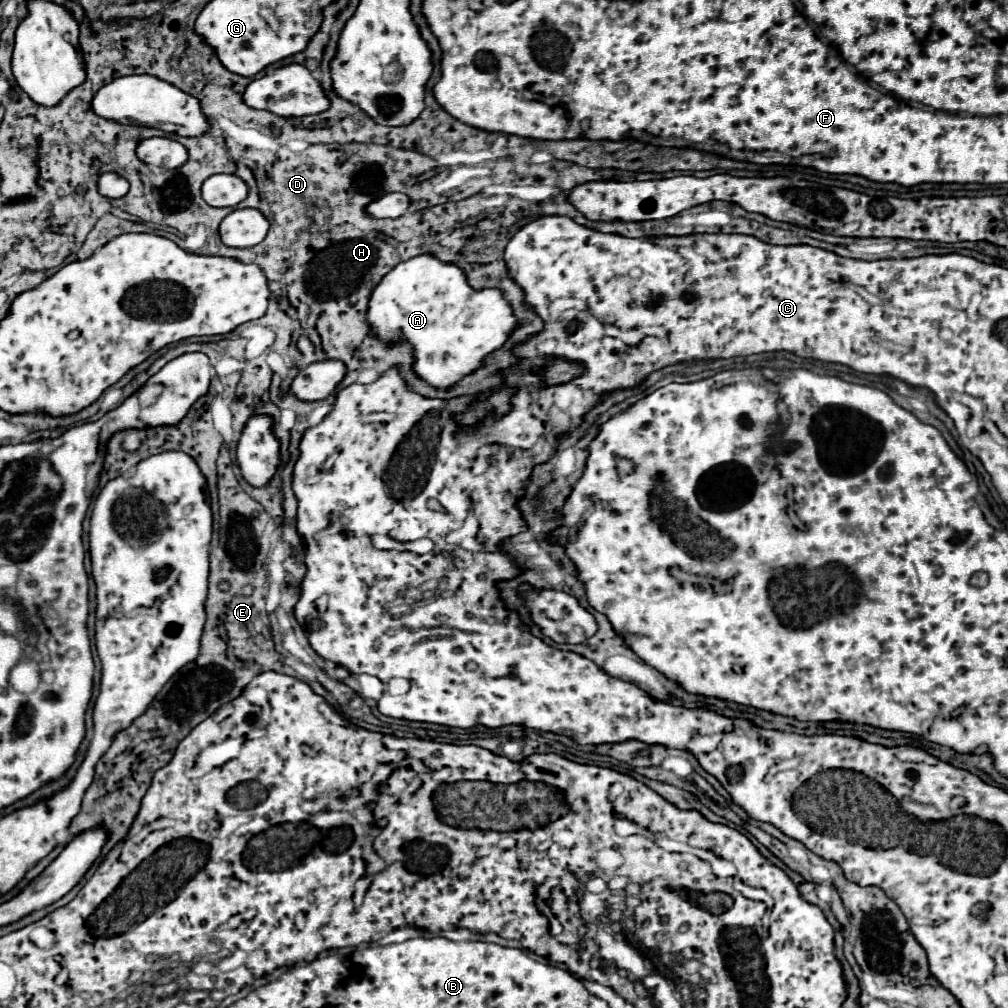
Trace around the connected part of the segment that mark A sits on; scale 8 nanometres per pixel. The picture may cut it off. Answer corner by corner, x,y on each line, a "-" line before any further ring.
432,254
414,256
406,262
400,262
378,282
368,302
366,322
370,324
370,336
386,344
410,344
414,350
412,368
416,376
438,390
450,390
458,384
458,380
480,370
484,366
484,358
502,348
506,338
510,338
510,334
518,328
518,318
500,288
474,290
460,266
442,262

